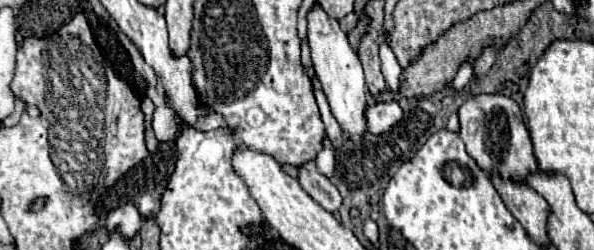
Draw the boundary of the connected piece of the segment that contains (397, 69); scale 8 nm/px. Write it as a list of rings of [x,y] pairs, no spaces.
[[[381,46],[379,54],[381,54],[381,72],[383,72],[383,76],[385,76],[387,86],[389,86],[393,92],[399,92],[401,66],[399,66],[395,54],[389,50],[389,46]]]

